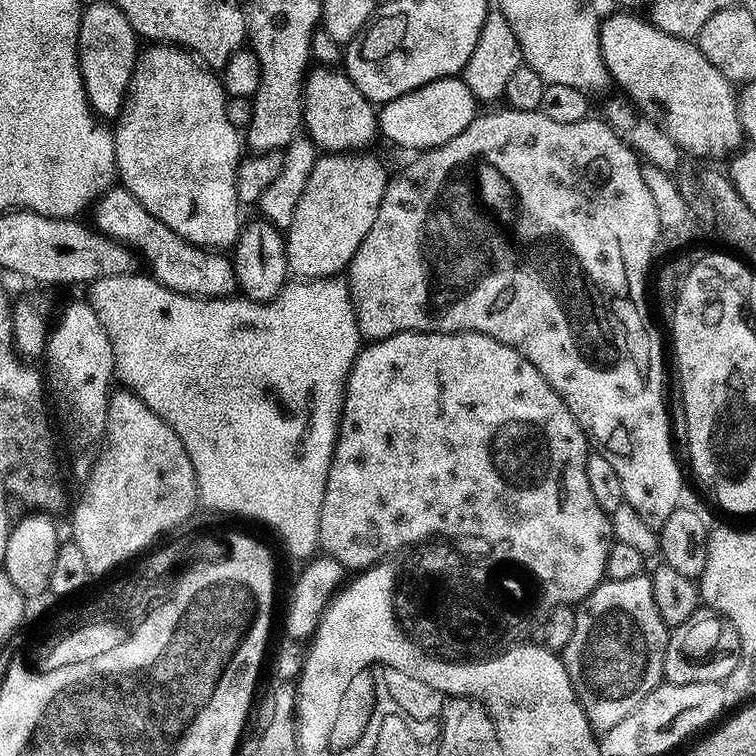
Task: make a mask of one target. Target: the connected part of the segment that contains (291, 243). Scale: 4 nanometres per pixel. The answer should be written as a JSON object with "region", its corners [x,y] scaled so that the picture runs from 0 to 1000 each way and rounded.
{"region":[[[429,204],[419,210],[405,257],[399,257],[389,294],[378,307],[381,353],[388,366],[402,373],[448,366],[464,353],[489,304],[495,304],[516,231],[495,208],[481,205],[487,204]]]}

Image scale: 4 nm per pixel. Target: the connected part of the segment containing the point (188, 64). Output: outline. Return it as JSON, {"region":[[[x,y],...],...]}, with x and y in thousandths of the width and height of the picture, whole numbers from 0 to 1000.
{"region":[[[201,61],[197,65],[197,69],[192,74],[189,70],[184,75],[180,86],[180,97],[175,104],[175,116],[169,122],[169,135],[165,138],[163,149],[156,159],[159,171],[151,175],[151,200],[153,202],[153,226],[156,229],[157,242],[160,238],[164,242],[160,243],[163,253],[171,254],[194,280],[204,283],[204,288],[209,288],[209,294],[214,294],[226,307],[235,310],[235,315],[241,315],[249,323],[271,331],[296,331],[291,328],[302,328],[302,331],[311,329],[320,311],[320,300],[317,302],[317,279],[320,279],[320,271],[315,262],[315,246],[312,245],[312,235],[317,231],[320,221],[320,210],[317,212],[320,180],[319,176],[317,180],[312,176],[311,167],[302,160],[303,134],[299,131],[299,123],[292,107],[287,102],[284,106],[283,102],[274,101],[274,98],[280,98],[271,94],[247,67],[231,61]]]}

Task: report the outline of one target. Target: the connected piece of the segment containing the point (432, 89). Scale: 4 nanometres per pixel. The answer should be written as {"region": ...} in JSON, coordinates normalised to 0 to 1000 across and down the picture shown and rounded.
{"region":[[[593,102],[509,139],[500,151],[500,172],[516,189],[560,204],[608,181],[634,151],[634,132],[619,111],[610,102]]]}

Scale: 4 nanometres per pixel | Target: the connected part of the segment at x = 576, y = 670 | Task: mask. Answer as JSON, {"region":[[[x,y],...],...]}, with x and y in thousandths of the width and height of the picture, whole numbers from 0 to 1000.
{"region":[[[843,759],[827,767],[800,766],[771,795],[762,812],[762,832],[751,856],[745,858],[743,872],[761,899],[765,919],[778,944],[783,964],[790,971],[812,966],[839,944],[839,939],[860,918],[865,918],[880,903],[878,877],[884,864],[886,832],[870,807],[865,791],[865,775],[856,761]]]}

